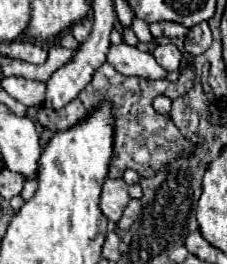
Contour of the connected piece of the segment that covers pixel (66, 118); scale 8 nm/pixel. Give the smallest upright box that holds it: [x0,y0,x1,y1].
[38,61,196,179]

